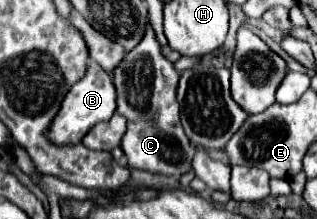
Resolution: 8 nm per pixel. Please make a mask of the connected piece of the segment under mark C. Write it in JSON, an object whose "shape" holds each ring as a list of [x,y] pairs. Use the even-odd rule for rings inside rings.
{"shape":[[[148,27],[140,45],[136,45],[118,69],[114,69],[114,83],[118,89],[118,113],[126,117],[128,129],[122,137],[120,149],[130,167],[144,169],[150,173],[162,175],[184,175],[192,171],[190,159],[194,157],[194,147],[190,145],[182,125],[180,125],[180,107],[174,97],[178,85],[178,73],[172,63],[162,57],[160,45],[154,37],[154,31]]]}

